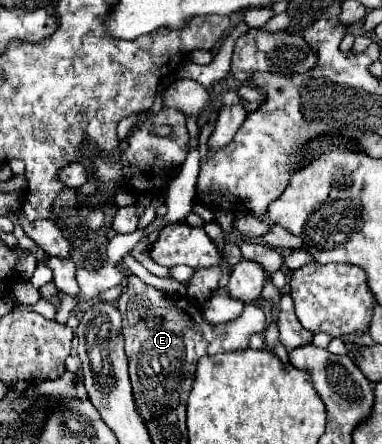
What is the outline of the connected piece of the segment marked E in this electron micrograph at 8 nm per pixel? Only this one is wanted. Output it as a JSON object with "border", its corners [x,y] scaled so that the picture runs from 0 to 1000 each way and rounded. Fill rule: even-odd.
{"border":[[[356,619],[330,624],[330,651],[309,669],[309,700],[319,705],[319,755],[330,773],[330,804],[340,822],[340,854],[351,876],[351,899],[361,908],[361,930],[372,944],[393,944],[398,935],[424,935],[424,926],[445,926],[445,917],[466,917],[466,908],[482,908],[492,899],[492,885],[503,876],[513,818],[529,800],[565,800],[565,795],[602,795],[602,791],[644,791],[654,777],[654,759],[670,750],[686,750],[696,741],[696,705],[675,687],[639,689],[628,714],[581,732],[555,732],[534,718],[534,705],[513,678],[482,682],[482,673],[461,673],[455,664],[440,664],[435,655],[419,655],[408,646],[382,642]]]}

